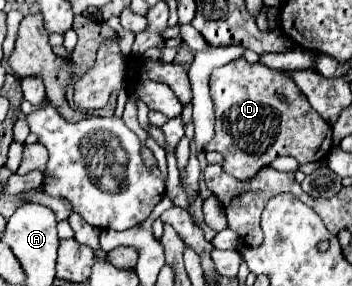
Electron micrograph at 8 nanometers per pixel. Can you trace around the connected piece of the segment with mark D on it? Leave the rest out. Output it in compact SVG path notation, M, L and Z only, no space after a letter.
M245 58L233 60L211 72L211 100L215 104L215 136L205 146L205 152L221 152L225 156L225 172L237 180L253 176L259 168L271 164L277 156L293 156L299 164L323 160L331 148L331 126L309 106L303 92L281 70L271 70L261 62L249 64Z

